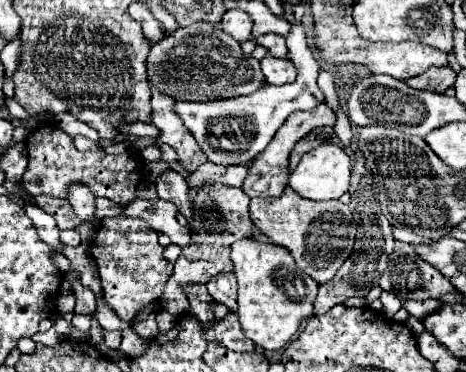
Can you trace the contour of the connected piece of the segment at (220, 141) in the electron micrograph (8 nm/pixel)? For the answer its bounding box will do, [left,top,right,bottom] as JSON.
[176,16,324,164]

